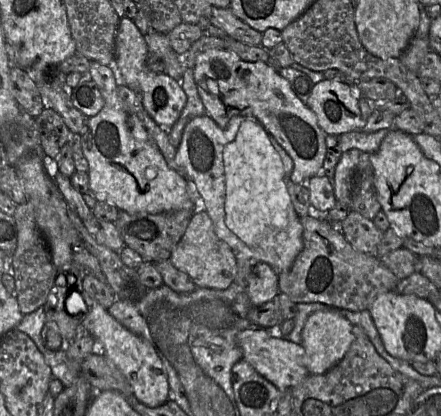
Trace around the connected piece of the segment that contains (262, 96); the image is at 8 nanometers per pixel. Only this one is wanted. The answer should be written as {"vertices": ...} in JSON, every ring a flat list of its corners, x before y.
{"vertices":[[209,49,197,56,193,75,206,114,220,127,225,128,234,116,246,116,259,122,277,141,294,163,288,181,290,179,293,183,305,184,310,178,321,173,326,155,327,135,319,126,315,113,296,96,289,81,270,64,246,62,227,49]]}

